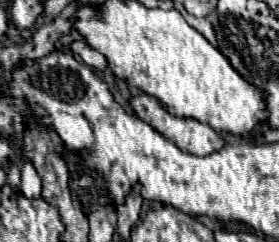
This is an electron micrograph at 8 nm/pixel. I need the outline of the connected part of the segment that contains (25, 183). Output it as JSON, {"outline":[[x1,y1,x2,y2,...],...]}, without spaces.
{"outline":[[26,162,22,166,22,186,20,186,20,190,26,198,38,198,40,196,42,182,40,182,40,176,36,174,36,170,30,162]]}

